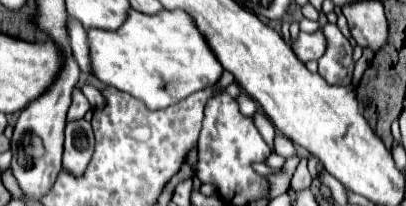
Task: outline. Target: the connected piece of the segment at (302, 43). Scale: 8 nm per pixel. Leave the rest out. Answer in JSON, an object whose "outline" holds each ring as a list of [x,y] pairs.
{"outline":[[[321,30],[313,32],[313,34],[305,34],[301,32],[297,42],[293,44],[293,52],[297,54],[297,58],[301,62],[307,62],[307,60],[319,60],[327,50],[327,38]]]}

